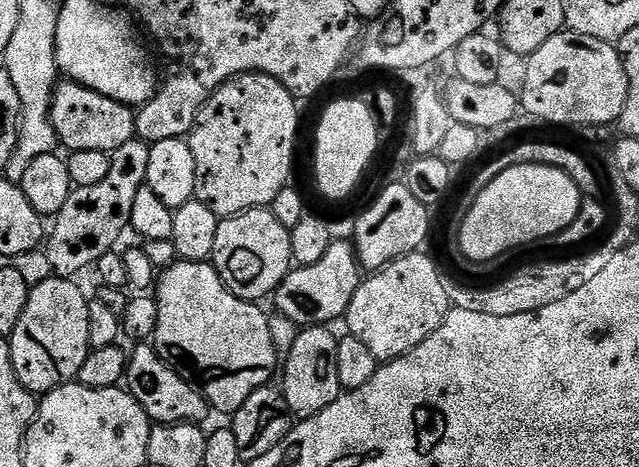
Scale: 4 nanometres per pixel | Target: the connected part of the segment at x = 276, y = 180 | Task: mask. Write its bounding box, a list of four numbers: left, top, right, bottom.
[189,71,299,217]

